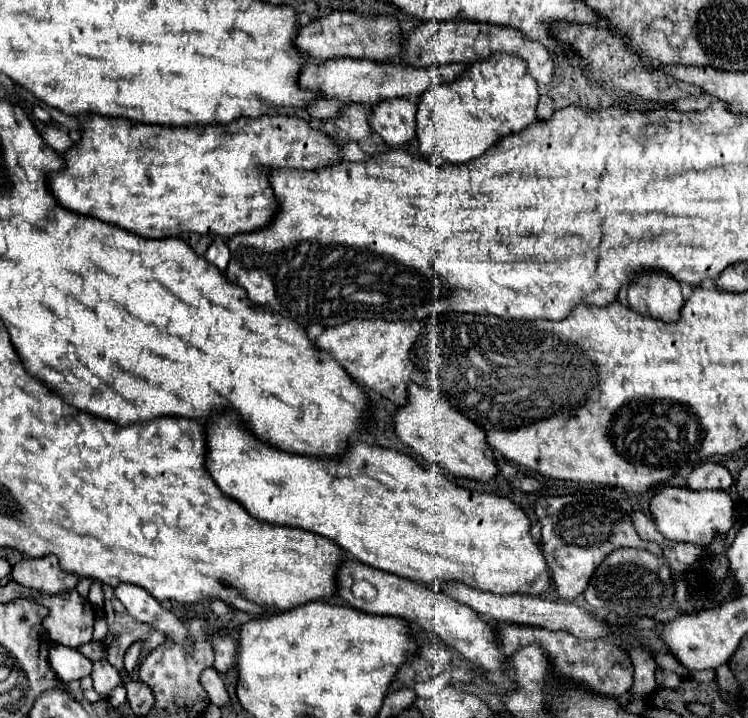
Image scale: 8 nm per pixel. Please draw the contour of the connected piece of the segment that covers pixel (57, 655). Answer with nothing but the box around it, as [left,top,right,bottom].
[50,646,92,682]

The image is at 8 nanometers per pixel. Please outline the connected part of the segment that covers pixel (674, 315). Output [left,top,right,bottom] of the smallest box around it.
[626,272,684,322]

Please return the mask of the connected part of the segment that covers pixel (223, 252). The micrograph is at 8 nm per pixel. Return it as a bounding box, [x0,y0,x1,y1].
[204,238,230,272]

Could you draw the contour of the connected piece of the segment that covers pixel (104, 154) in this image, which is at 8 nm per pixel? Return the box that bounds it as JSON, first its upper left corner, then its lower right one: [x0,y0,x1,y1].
[48,114,342,238]

